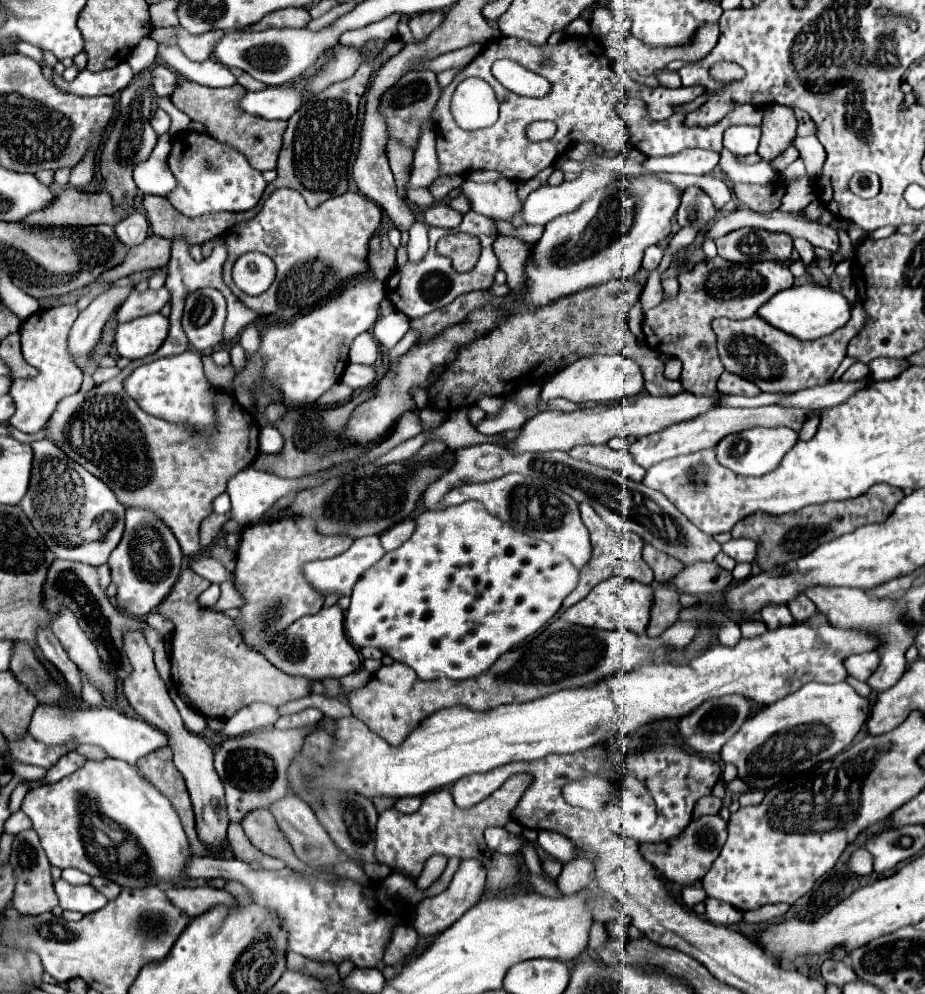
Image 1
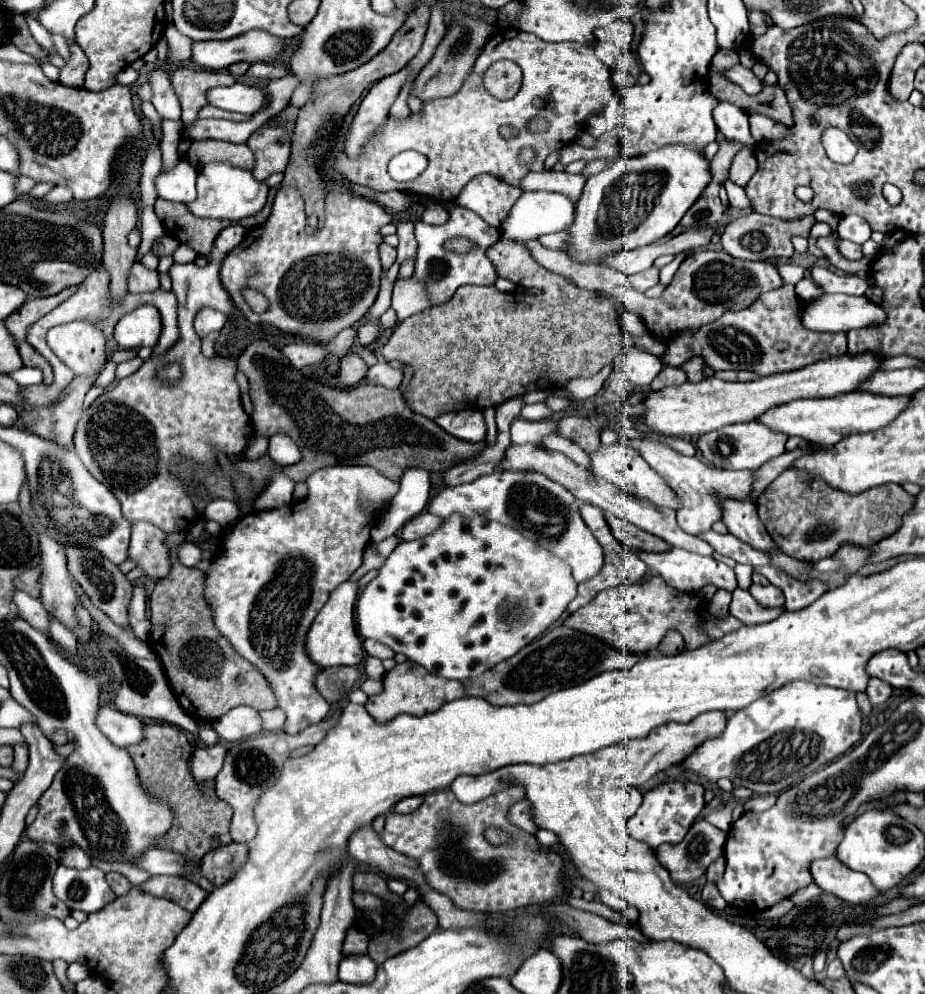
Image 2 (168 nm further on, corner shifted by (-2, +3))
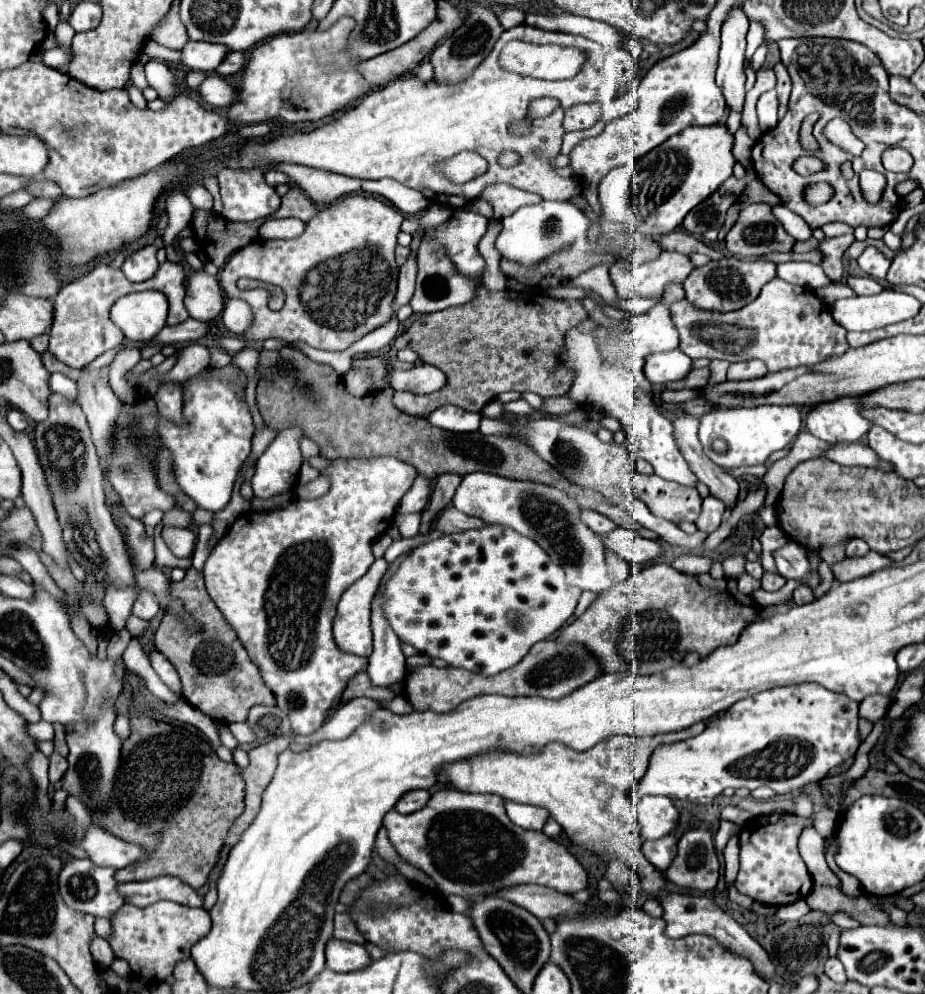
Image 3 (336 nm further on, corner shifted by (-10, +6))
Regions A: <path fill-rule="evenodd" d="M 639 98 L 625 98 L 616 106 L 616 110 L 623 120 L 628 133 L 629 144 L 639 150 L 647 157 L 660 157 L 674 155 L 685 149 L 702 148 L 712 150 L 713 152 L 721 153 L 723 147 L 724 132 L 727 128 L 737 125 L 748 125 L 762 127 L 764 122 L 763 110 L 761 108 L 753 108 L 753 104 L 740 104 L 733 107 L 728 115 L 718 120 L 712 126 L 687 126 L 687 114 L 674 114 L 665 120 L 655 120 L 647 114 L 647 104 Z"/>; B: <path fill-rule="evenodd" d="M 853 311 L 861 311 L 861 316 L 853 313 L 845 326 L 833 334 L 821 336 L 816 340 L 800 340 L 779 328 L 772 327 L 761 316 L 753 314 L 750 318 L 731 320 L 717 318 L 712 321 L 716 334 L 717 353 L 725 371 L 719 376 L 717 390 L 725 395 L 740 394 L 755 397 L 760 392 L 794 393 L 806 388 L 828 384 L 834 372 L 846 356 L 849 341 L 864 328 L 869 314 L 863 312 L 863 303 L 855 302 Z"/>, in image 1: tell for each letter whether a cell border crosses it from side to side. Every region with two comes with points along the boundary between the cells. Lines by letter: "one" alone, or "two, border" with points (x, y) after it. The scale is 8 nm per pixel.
A: one
B: two, border (725, 371), (737, 373), (746, 379), (750, 379), (762, 390)

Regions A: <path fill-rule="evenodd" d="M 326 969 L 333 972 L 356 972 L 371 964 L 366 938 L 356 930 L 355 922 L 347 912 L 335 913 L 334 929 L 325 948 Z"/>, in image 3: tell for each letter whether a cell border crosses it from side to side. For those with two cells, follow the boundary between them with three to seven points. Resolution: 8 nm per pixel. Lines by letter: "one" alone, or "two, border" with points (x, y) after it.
A: two, border (332, 937), (349, 941), (365, 945)

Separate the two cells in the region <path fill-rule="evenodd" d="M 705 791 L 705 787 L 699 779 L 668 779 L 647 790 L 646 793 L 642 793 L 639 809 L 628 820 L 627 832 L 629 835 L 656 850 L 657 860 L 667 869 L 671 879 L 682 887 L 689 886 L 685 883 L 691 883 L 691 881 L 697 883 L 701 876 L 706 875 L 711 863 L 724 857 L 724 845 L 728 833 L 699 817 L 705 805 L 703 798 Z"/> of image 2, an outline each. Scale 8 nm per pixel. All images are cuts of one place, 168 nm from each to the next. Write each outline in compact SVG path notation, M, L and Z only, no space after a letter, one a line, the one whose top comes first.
M668 779L642 793L639 809L628 820L627 832L633 839L643 841L651 849L661 844L678 844L687 836L705 805L705 787L699 779Z
M699 817L691 825L687 836L678 844L661 844L656 849L657 860L667 869L671 879L679 886L687 887L691 881L697 883L699 878L706 875L711 863L724 857L724 845L727 840L725 831L718 829L715 825L708 823L704 818Z

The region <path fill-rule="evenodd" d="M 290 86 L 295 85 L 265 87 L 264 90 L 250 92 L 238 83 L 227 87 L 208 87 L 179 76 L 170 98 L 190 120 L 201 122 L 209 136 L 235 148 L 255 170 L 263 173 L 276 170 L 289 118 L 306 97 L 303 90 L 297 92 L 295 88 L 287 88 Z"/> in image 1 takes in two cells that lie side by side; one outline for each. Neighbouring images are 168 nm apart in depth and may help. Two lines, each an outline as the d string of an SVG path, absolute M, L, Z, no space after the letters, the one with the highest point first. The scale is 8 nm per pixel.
M179 76L170 98L173 105L187 114L190 120L201 122L206 127L206 133L209 136L228 144L229 147L235 148L237 152L245 156L255 170L262 173L276 170L288 121L267 120L247 114L242 108L239 108L239 100L247 92L244 86L238 83L227 87L208 87Z
M295 85L280 87L265 87L264 90L248 91L241 100L239 108L252 116L259 116L267 120L286 120L293 116L305 99L303 90L287 88Z

